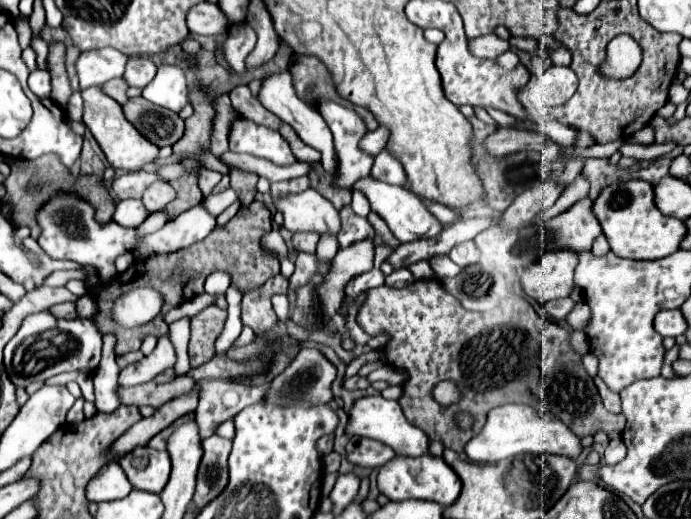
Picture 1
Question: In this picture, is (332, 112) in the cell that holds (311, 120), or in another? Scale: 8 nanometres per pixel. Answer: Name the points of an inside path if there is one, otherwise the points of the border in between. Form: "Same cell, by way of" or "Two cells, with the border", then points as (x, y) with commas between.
Two cells, with the border (315, 109), (318, 110), (318, 113), (322, 115), (324, 121), (328, 124), (334, 138), (336, 153), (339, 155), (339, 172), (336, 176), (333, 176)

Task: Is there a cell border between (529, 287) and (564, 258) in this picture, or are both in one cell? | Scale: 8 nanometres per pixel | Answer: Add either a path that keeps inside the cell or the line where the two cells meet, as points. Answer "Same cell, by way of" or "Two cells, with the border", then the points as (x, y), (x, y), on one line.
Same cell, by way of (552, 278)

